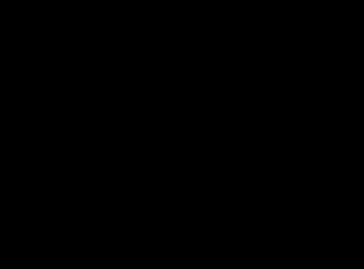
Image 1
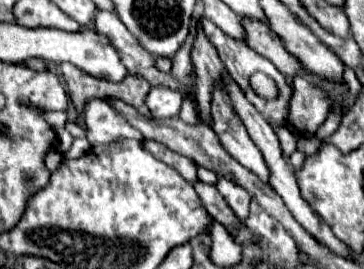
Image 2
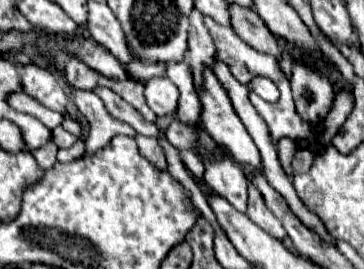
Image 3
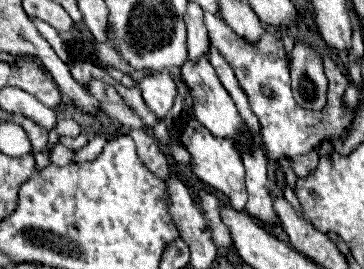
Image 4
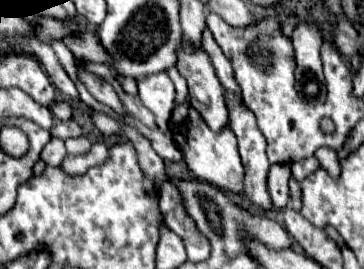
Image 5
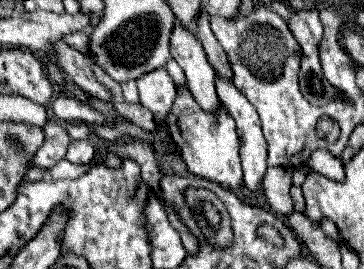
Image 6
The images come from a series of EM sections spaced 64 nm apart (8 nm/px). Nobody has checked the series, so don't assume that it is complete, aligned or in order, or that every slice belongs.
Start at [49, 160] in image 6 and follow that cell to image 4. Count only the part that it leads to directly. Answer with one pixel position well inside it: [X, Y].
[61, 157]

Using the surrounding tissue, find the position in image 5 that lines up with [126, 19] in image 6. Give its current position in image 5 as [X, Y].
[126, 19]

